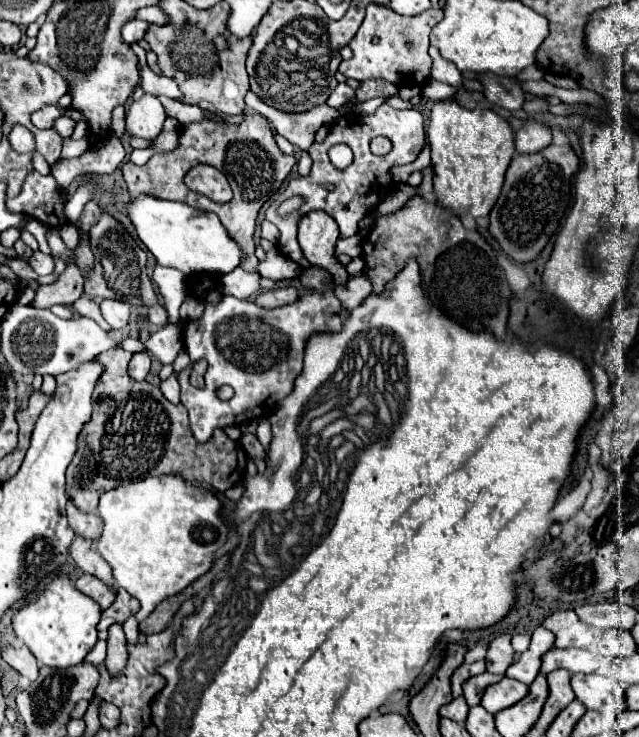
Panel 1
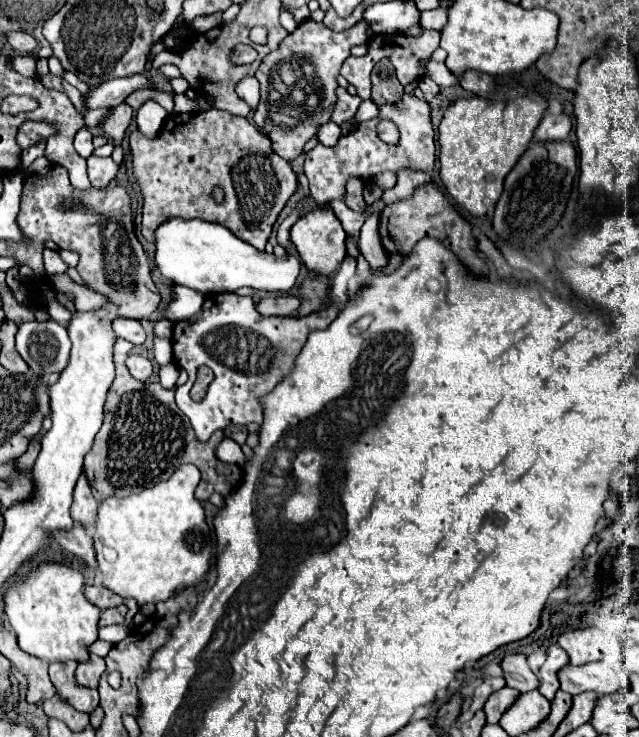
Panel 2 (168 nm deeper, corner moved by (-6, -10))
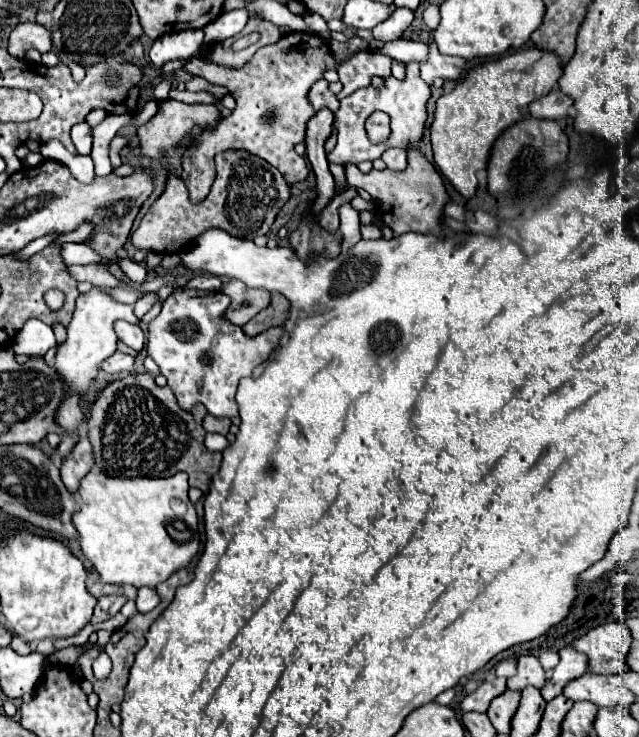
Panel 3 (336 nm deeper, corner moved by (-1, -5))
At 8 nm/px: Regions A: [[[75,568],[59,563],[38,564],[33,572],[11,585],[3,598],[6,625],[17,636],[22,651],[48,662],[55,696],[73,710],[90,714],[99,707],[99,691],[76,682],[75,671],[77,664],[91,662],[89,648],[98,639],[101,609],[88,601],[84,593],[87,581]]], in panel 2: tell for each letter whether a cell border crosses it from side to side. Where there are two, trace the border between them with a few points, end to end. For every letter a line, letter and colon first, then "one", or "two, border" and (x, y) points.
A: two, border (77, 663), (75, 661), (67, 661), (49, 664)

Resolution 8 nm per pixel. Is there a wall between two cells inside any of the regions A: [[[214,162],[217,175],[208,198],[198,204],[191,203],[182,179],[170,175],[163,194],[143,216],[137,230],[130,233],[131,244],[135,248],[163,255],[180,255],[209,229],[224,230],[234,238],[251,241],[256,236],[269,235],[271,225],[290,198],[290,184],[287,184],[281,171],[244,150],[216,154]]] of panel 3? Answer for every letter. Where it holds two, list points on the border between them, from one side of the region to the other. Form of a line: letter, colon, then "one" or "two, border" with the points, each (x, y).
A: one

